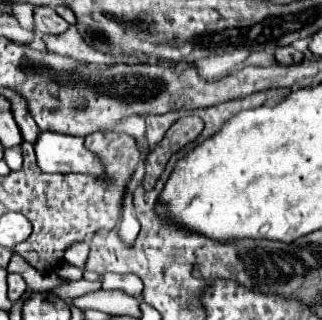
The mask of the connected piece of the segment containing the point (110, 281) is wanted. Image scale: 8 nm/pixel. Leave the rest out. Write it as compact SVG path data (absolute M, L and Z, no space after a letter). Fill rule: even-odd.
M106 274L102 280L104 290L122 290L132 298L140 298L142 280L134 274Z

